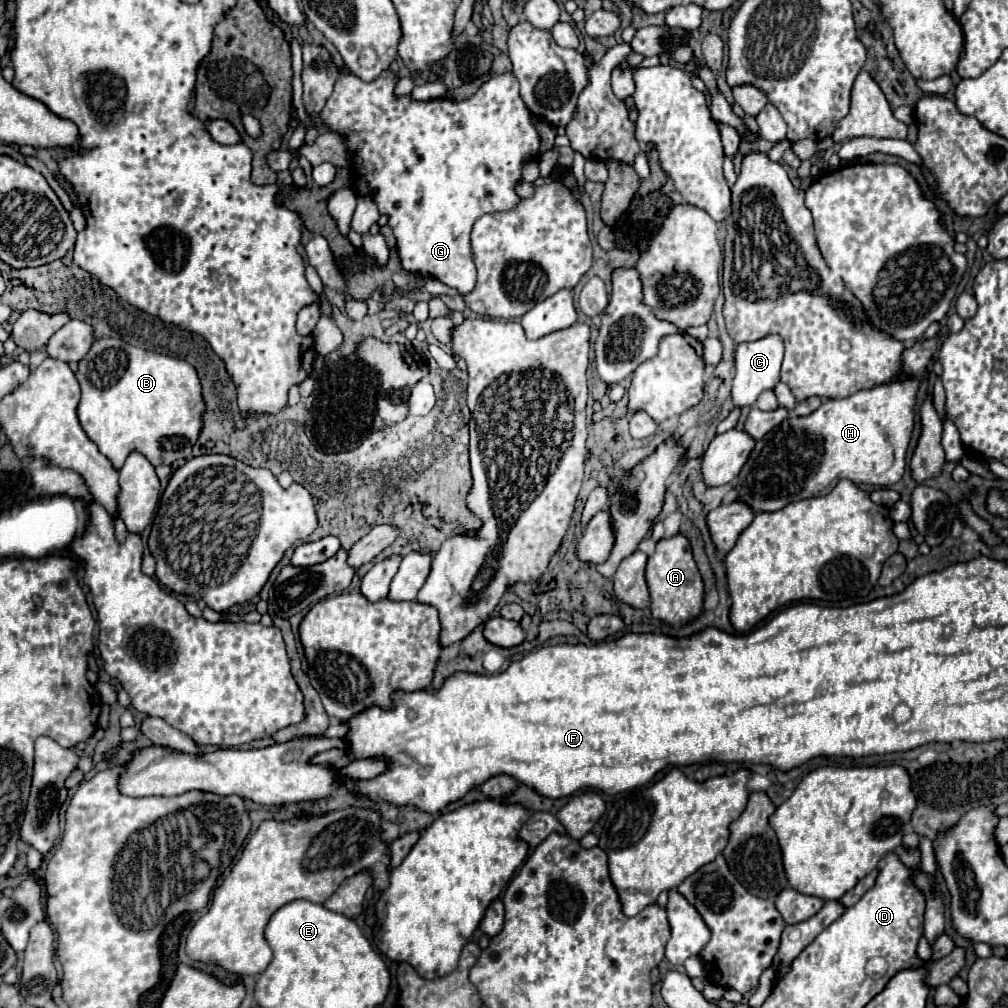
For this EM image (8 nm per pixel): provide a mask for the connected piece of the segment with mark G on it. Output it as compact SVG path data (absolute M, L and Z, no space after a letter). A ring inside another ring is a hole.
M342 66L338 68L334 92L326 100L320 118L328 128L344 138L352 166L350 188L356 194L372 196L378 212L388 216L388 226L396 236L402 268L410 274L420 274L422 278L436 278L466 296L476 284L476 268L470 252L472 226L484 214L506 212L518 206L520 196L516 194L516 186L522 180L524 162L532 162L540 154L540 136L524 100L520 98L514 72L490 78L474 96L460 102L452 98L424 102L414 100L410 94L396 96L396 84L398 74L392 70L382 72L378 80L364 82L358 80L348 66Z

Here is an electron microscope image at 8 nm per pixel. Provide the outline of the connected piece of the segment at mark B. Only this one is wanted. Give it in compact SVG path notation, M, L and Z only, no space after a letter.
M98 338L86 358L78 364L76 378L82 386L82 400L78 404L80 424L88 438L116 468L124 464L132 450L142 452L154 466L190 458L192 446L202 432L202 412L206 412L206 404L202 400L198 374L194 372L194 366L186 364L186 360L174 360L158 352L136 348L118 338Z

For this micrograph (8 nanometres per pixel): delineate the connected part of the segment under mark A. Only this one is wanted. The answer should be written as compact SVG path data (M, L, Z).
M674 534L670 538L662 538L656 544L656 552L648 558L646 564L646 582L652 596L650 608L654 618L664 620L668 624L676 624L680 620L692 620L702 612L704 582L692 556L690 540L686 536Z

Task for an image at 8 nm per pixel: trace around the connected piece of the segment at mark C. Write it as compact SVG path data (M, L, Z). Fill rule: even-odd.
M764 336L762 340L754 340L754 342L746 342L746 344L738 344L736 348L736 376L734 376L734 384L732 384L732 400L734 406L754 406L756 398L760 392L774 388L780 380L780 364L782 364L782 356L784 356L784 344L782 344L782 336Z

